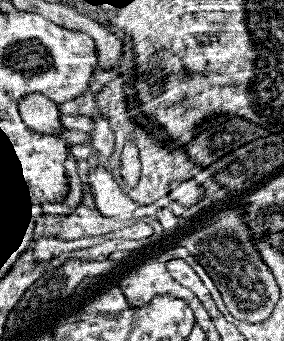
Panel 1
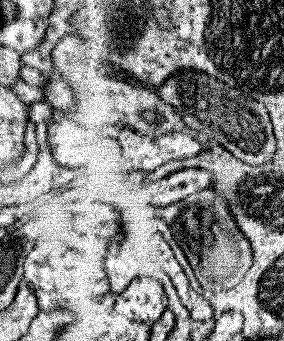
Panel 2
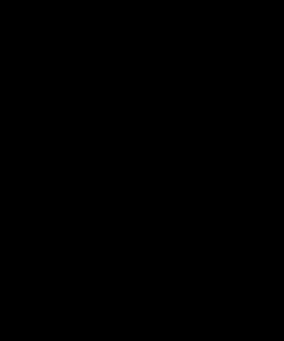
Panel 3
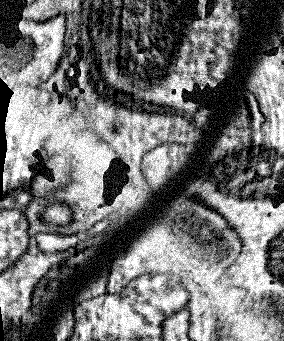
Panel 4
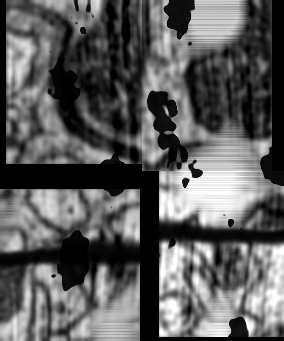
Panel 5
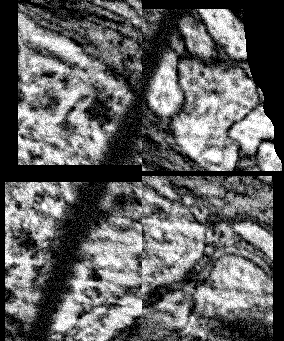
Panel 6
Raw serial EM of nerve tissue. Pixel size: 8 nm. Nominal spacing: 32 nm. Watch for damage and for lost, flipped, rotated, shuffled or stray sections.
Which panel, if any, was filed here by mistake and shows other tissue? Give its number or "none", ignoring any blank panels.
6

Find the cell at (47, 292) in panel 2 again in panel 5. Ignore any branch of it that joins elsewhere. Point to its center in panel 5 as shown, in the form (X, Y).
(66, 301)

